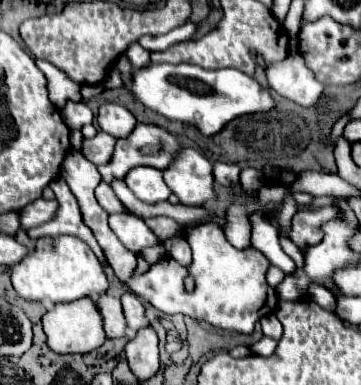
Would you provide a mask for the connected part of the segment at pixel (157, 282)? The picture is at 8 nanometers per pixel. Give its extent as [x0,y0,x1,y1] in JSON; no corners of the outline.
[126,240,278,334]

